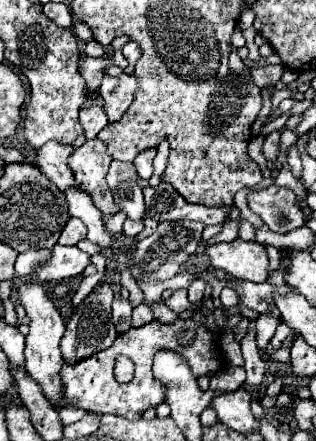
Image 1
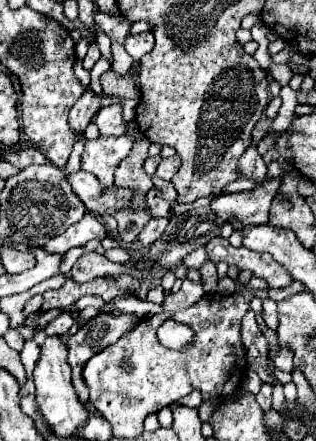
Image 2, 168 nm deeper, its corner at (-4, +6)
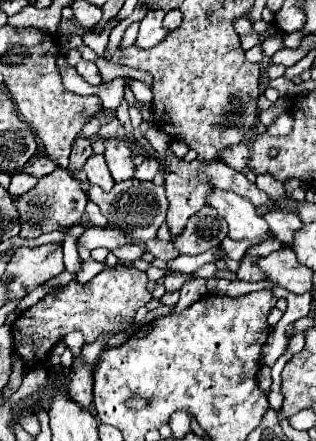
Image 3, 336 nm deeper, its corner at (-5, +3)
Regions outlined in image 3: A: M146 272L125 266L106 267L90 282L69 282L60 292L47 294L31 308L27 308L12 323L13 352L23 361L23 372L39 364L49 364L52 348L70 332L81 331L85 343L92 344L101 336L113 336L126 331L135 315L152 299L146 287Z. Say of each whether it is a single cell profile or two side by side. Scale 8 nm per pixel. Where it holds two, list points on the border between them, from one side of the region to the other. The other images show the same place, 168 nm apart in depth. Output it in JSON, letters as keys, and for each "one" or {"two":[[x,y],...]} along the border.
{"A":"one"}

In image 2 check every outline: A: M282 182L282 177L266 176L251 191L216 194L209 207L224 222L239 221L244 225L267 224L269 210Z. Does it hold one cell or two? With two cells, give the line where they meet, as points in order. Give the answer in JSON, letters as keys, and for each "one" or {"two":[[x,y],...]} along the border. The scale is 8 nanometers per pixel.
{"A":"one"}

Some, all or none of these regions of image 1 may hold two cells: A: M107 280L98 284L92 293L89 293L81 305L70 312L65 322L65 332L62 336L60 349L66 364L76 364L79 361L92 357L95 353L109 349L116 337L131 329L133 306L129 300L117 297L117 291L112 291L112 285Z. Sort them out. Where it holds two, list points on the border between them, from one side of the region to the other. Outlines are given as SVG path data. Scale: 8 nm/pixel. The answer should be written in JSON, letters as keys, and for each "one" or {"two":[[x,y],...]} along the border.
{"A":{"two":[[116,296],[111,301],[110,318],[118,334]]}}

